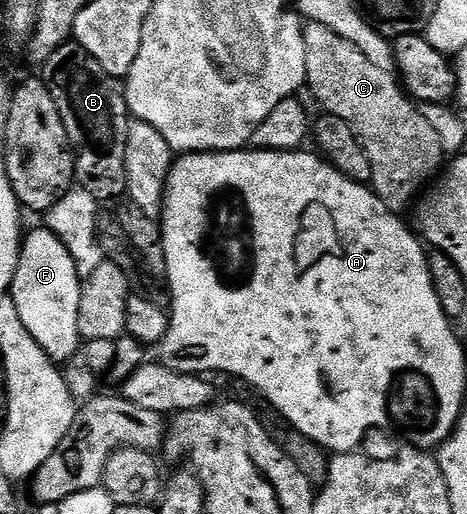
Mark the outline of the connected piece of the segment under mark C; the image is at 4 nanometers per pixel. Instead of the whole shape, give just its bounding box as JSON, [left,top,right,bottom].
[304,22,446,210]

